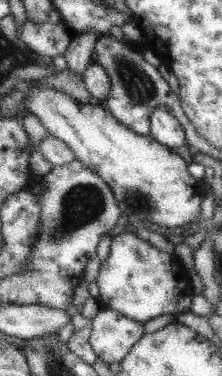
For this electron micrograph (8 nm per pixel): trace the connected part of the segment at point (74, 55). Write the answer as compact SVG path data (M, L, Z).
M91 29L73 34L63 53L67 70L73 75L81 78L84 70L92 63L93 47L97 39L97 35Z

